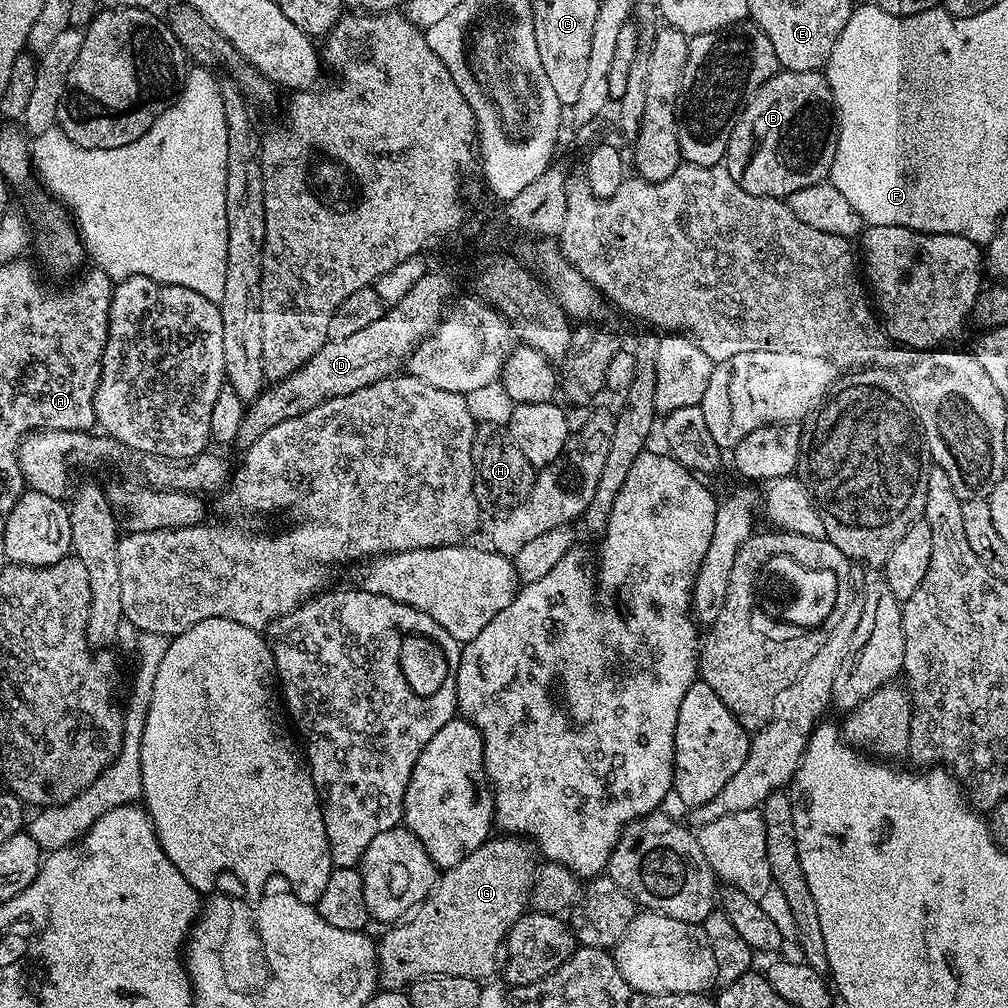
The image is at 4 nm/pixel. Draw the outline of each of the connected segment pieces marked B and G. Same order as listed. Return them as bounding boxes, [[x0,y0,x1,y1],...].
[[726,70,835,198],[376,834,538,990]]

